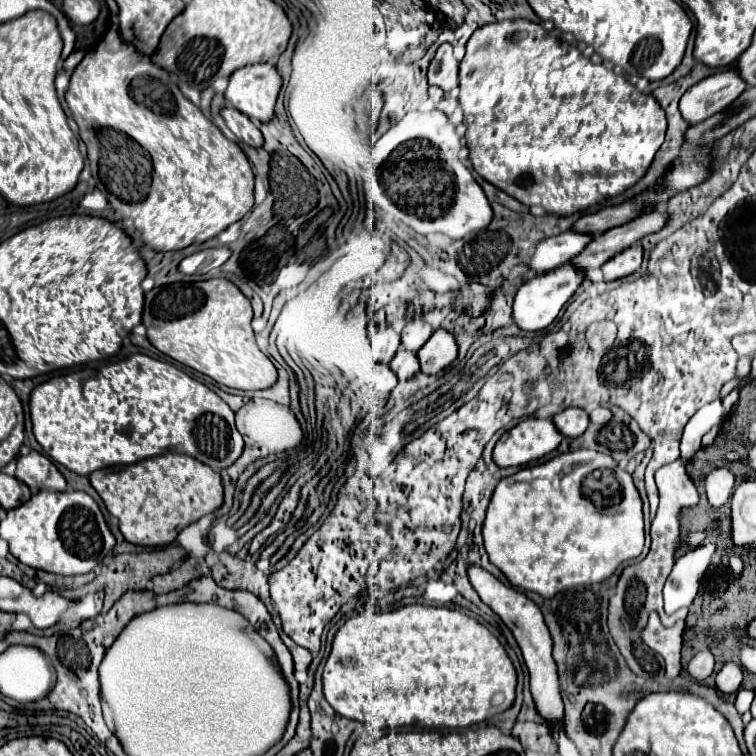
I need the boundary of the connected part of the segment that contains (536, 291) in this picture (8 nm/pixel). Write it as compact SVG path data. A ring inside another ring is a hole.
M570 263L562 265L560 269L554 269L554 271L548 271L544 275L528 279L526 283L522 283L522 287L516 293L514 307L512 307L512 321L522 331L542 331L542 329L546 329L558 317L562 305L574 295L576 287L580 285L582 279L584 279L584 275L580 271L576 271Z

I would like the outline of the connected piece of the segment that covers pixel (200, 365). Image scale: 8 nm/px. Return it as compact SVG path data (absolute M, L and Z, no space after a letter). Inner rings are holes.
M228 279L154 287L146 293L142 315L150 343L174 361L234 389L268 389L278 373L268 355L256 347L250 321L250 299Z

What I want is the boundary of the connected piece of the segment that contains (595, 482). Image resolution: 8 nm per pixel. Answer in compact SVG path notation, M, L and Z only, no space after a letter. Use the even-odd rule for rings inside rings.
M578 449L558 455L546 463L526 467L500 481L492 493L482 535L490 563L494 563L514 587L534 591L542 597L554 597L570 587L602 583L618 569L620 563L642 553L642 501L632 477L618 469L612 457Z

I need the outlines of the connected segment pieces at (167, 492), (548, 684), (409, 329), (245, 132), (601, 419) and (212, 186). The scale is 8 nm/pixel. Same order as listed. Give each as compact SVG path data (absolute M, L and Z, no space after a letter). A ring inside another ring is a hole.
M164 453L132 465L98 469L90 475L90 483L106 503L110 515L120 521L118 527L126 541L146 547L172 543L184 527L218 511L224 503L220 473L182 453Z
M476 565L468 567L468 577L470 577L470 583L474 585L474 589L478 591L480 599L496 615L500 615L500 619L506 623L506 627L512 631L514 639L518 641L518 645L522 649L522 657L524 657L526 667L528 667L528 673L530 673L530 693L534 697L534 703L536 703L536 709L538 709L540 717L546 721L548 727L562 727L564 725L562 723L564 721L564 701L562 701L562 695L560 695L556 663L552 659L550 631L548 631L548 627L542 619L540 609L524 593L518 593L516 589L502 585L496 577L492 577L488 571L484 571Z
M414 319L410 321L404 331L402 331L402 347L406 351L412 351L412 353L418 353L422 349L422 345L430 339L432 335L432 327L424 321L424 319Z
M224 107L220 115L226 119L226 125L230 127L230 131L232 131L242 143L252 145L252 147L264 145L264 137L262 137L262 133L260 133L260 129L258 129L248 117L244 117L244 113L240 113L238 109L232 109L232 107Z
M596 407L590 413L590 421L596 423L596 425L606 425L610 419L612 419L612 411L608 407Z
M108 33L98 43L98 47L92 49L82 59L82 63L74 69L72 79L70 79L70 87L66 91L66 103L68 103L70 111L74 113L74 119L80 127L80 139L88 147L88 161L90 161L90 169L92 169L92 177L96 181L96 187L102 189L102 193L106 195L106 199L114 211L128 211L128 215L134 219L136 229L142 233L142 239L152 249L178 251L178 249L184 249L192 243L204 243L204 241L220 235L224 229L228 229L232 223L240 221L248 211L252 211L252 207L254 207L254 173L252 173L252 165L250 165L246 153L238 147L238 143L226 139L224 133L210 119L204 117L200 107L196 107L190 99L184 97L180 87L174 81L170 81L170 75L166 69L158 67L148 55L138 53L136 47L126 43L118 33Z

